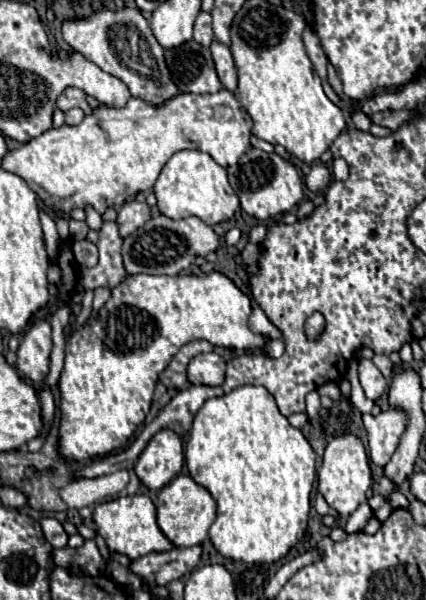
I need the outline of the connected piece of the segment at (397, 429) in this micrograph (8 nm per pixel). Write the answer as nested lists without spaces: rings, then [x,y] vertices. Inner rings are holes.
[[[384,410],[378,416],[362,414],[364,428],[368,432],[370,458],[378,466],[386,466],[392,458],[400,438],[404,434],[404,426],[408,426],[408,414],[404,410]]]

